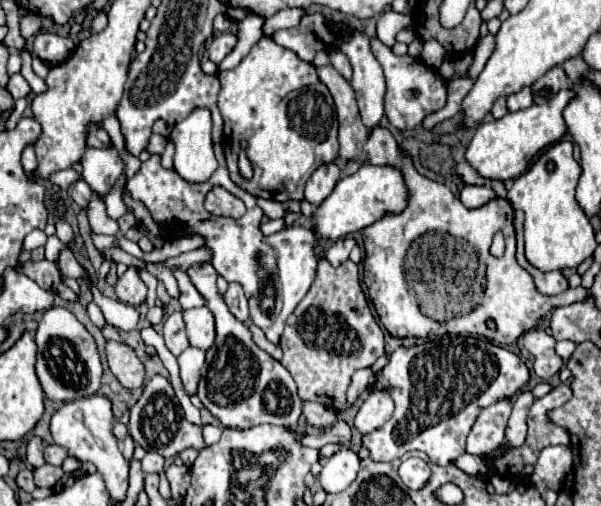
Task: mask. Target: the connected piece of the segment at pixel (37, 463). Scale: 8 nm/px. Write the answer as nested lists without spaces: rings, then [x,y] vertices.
[[[32,437],[32,439],[28,441],[28,463],[30,463],[32,467],[42,467],[42,465],[44,465],[42,451],[44,451],[42,439],[40,439],[40,437]]]

